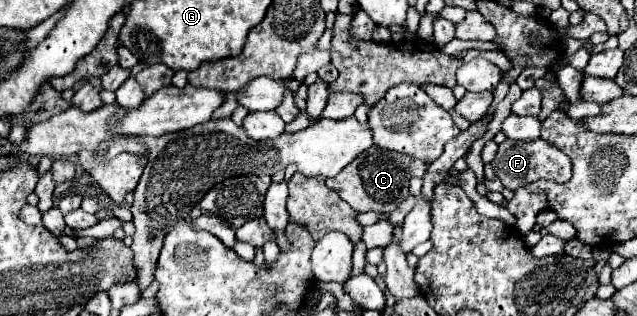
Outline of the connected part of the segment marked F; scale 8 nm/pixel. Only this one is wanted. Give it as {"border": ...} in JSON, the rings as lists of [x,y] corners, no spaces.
{"border":[[[505,140],[503,144],[499,144],[497,156],[491,160],[491,166],[493,166],[497,178],[501,180],[501,184],[509,190],[517,190],[517,188],[521,188],[529,182],[541,180],[541,178],[563,184],[571,176],[569,156],[563,154],[561,150],[557,150],[555,146],[549,146],[549,142],[545,142],[545,140],[531,140],[531,142]]]}

